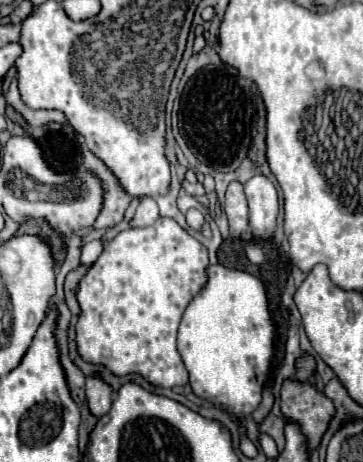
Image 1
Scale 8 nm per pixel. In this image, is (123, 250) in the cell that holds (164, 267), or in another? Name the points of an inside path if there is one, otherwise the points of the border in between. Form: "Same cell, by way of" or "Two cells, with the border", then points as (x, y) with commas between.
Same cell, by way of (144, 265)

